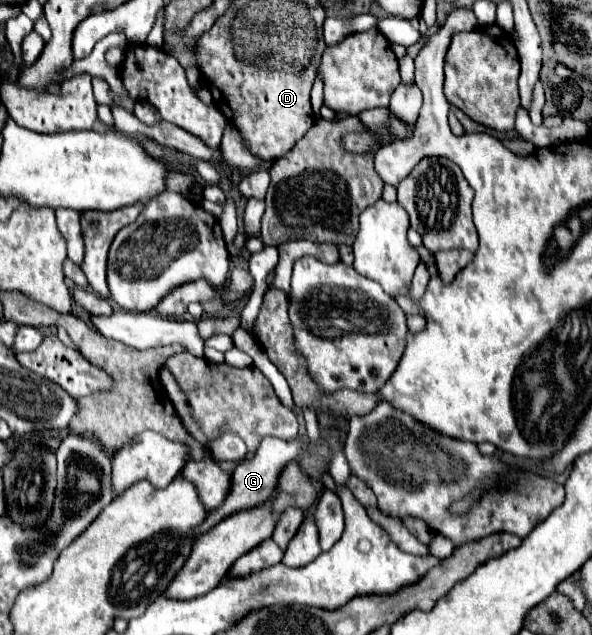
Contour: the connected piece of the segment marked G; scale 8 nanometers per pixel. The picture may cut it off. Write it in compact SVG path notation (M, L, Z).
M265 438L261 440L261 446L259 450L255 452L255 456L251 460L243 460L237 464L237 468L233 470L233 484L231 484L231 490L229 490L229 496L225 496L225 504L221 504L221 508L215 508L215 510L209 510L205 520L201 522L201 526L197 526L197 534L203 534L207 532L209 528L213 528L221 518L225 516L231 516L233 512L241 512L241 510L249 510L249 508L257 508L261 504L265 504L273 492L275 492L275 486L277 486L277 478L279 478L279 472L283 470L283 466L287 462L291 462L299 450L301 450L303 442L301 440L291 440L291 442L285 442L285 440L277 440L277 438Z

